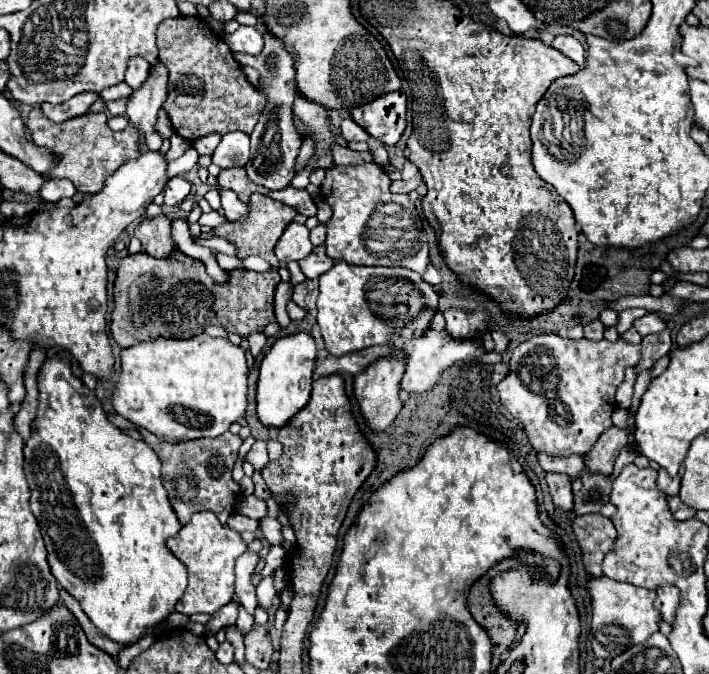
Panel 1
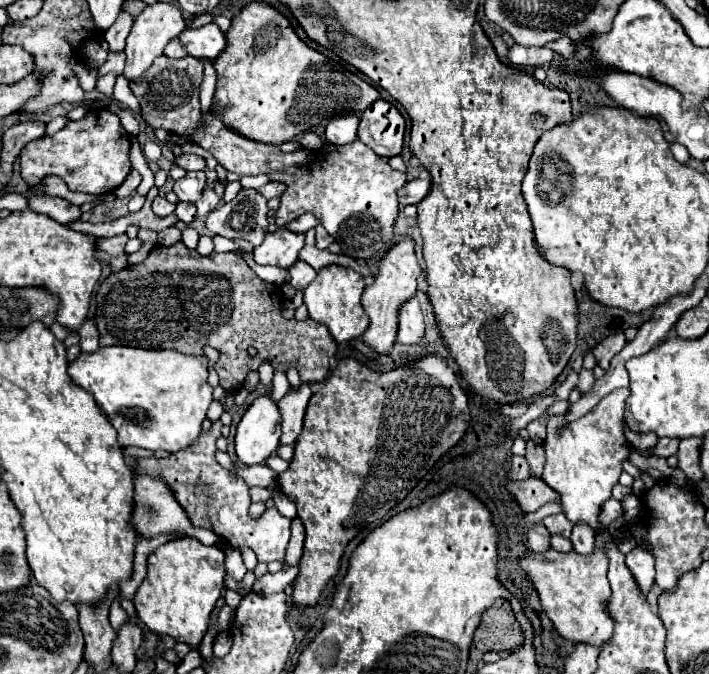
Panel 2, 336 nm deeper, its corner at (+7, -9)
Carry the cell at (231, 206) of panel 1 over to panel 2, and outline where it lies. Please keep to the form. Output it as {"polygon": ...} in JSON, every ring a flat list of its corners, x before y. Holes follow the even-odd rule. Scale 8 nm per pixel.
{"polygon":[[207,184,207,188,203,190,201,198,195,202,195,206,197,206,197,216,199,216,199,218,205,218,211,210,217,208,219,202,221,202,221,198,215,194,213,184]]}

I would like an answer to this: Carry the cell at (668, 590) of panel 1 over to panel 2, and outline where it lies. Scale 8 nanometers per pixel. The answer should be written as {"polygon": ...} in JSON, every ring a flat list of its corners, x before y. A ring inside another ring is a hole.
{"polygon":[[633,548,627,554,627,568,633,572,639,588,643,594,649,592,651,584,655,582,655,558,651,556,651,552,643,550,643,548]]}

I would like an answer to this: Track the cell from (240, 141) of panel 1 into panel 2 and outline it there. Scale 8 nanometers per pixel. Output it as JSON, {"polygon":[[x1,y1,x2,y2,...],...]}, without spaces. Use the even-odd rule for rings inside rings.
{"polygon":[[183,152,181,156,177,156,175,160,173,160,179,168,183,168,183,170,205,170,205,160,201,158,201,156,197,156,197,154,189,154,189,152]]}

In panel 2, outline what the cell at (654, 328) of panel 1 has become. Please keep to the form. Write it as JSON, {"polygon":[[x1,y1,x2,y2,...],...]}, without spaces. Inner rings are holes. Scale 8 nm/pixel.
{"polygon":[[613,334,603,338,595,348,593,348,593,356,597,360,597,366,601,366,603,370,609,368,609,362,615,354,621,352,621,348,625,346,625,336,623,334]]}

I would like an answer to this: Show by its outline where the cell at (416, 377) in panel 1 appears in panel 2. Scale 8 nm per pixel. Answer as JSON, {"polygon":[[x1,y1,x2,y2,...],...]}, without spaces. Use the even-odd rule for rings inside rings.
{"polygon":[[417,298,407,300,403,308,399,308,399,342,409,342,417,344,423,338,423,314,419,308]]}

